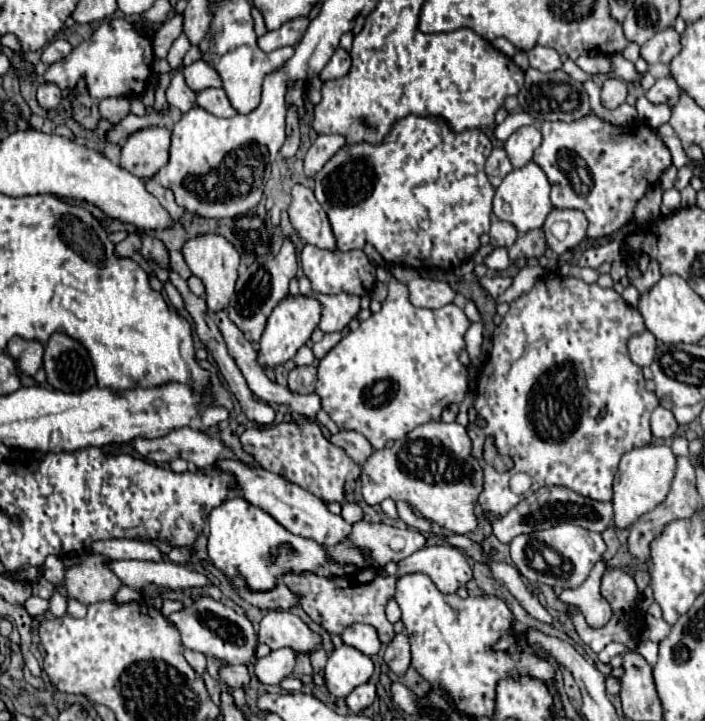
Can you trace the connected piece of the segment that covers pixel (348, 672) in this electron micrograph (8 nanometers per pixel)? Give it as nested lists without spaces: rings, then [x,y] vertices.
[[[342,645],[338,649],[332,651],[332,655],[328,657],[328,663],[324,667],[324,681],[326,681],[326,687],[328,691],[334,695],[334,697],[348,697],[352,689],[356,689],[358,685],[364,685],[370,675],[374,673],[374,663],[360,651],[356,651],[354,647],[348,647],[348,645]]]

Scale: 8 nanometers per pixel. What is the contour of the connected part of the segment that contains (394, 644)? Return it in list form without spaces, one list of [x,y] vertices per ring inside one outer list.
[[[404,633],[396,635],[390,641],[390,645],[386,647],[386,653],[384,653],[384,661],[396,675],[402,677],[406,673],[406,669],[410,667],[410,647],[408,647],[408,637]]]

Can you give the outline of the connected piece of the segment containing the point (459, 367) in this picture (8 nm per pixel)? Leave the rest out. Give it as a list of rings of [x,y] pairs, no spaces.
[[[390,277],[388,297],[380,313],[372,313],[356,331],[348,331],[342,341],[320,359],[316,393],[322,397],[322,409],[340,431],[352,429],[362,433],[374,449],[382,449],[386,439],[402,439],[414,427],[438,421],[442,411],[452,403],[462,403],[468,391],[466,367],[458,359],[458,353],[466,347],[464,333],[468,327],[470,319],[454,303],[440,309],[418,309],[408,299],[408,287]]]

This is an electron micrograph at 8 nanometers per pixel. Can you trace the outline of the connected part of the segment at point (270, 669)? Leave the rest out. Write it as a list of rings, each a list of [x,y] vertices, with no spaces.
[[[282,647],[272,651],[268,657],[262,657],[254,665],[256,677],[266,685],[278,685],[284,677],[288,677],[296,663],[296,651],[290,647]]]

